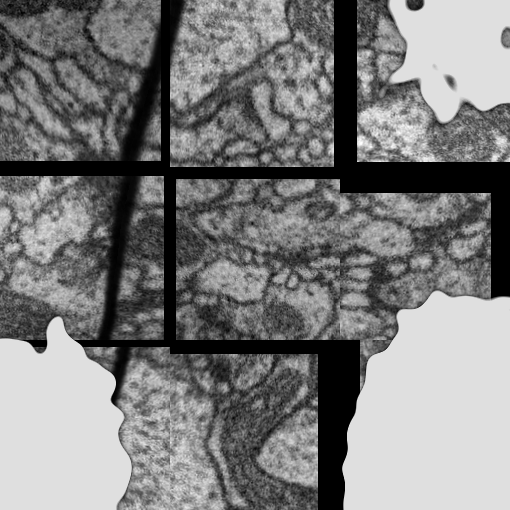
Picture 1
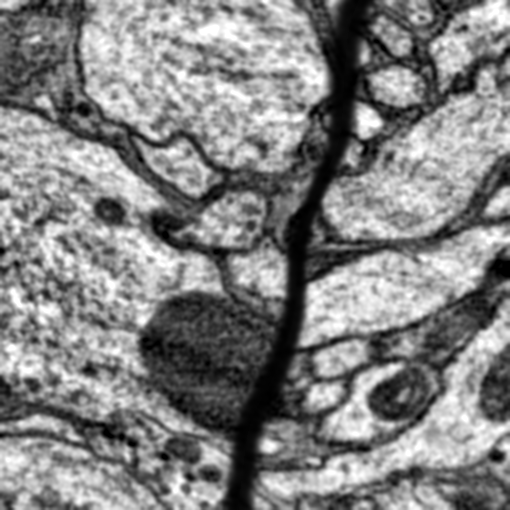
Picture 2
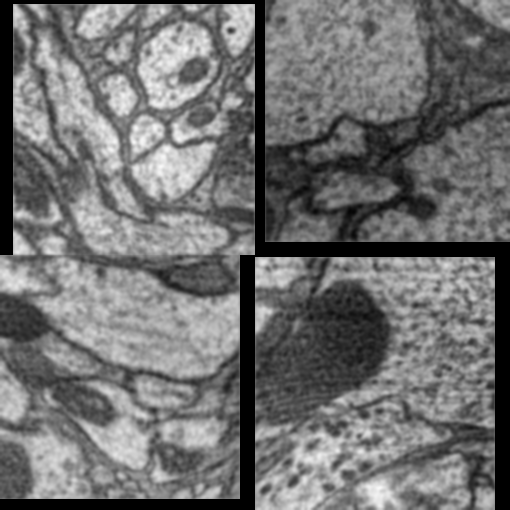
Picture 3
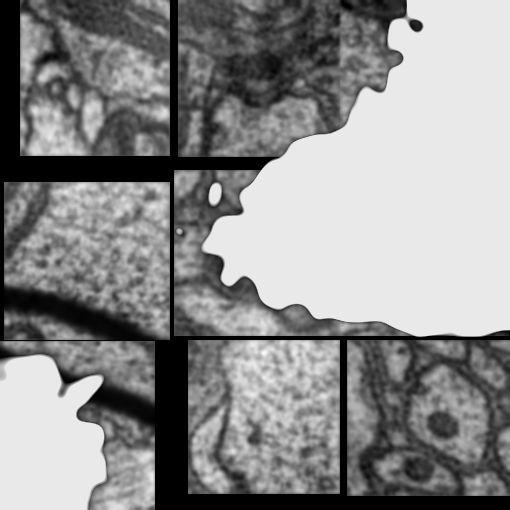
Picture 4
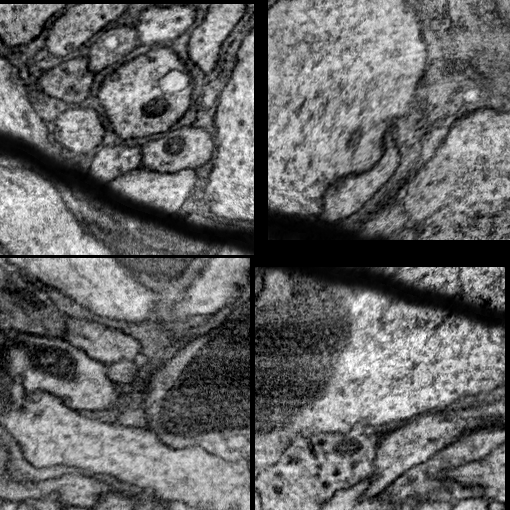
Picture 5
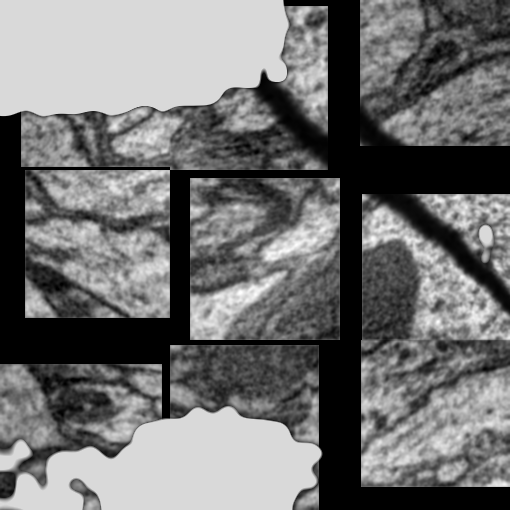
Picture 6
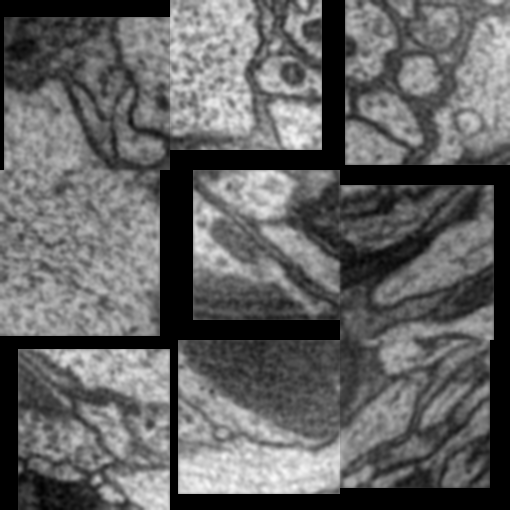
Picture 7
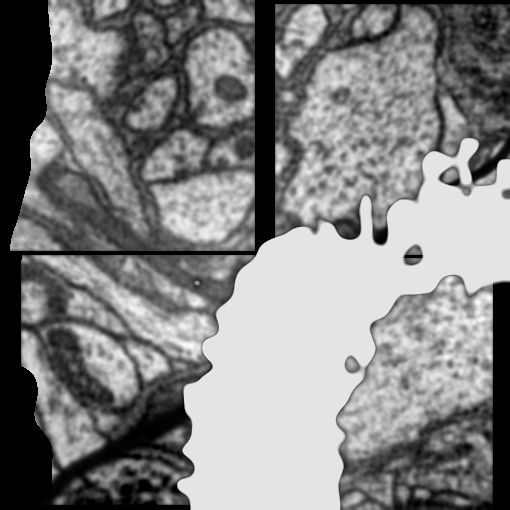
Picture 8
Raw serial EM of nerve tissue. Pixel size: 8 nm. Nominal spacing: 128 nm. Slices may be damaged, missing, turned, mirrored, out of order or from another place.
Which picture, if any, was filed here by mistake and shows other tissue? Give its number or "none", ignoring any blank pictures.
1

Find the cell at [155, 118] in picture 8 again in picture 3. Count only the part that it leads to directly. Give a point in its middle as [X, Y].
[118, 94]

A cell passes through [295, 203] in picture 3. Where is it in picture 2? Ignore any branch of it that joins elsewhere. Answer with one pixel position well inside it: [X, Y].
[260, 268]

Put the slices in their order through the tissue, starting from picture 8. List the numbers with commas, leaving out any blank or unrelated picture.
8, 4, 7, 5, 2, 6, 3

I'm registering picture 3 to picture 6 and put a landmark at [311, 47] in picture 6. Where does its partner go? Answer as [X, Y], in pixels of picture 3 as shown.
[367, 53]

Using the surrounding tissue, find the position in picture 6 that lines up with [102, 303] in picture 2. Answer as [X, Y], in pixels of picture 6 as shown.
[439, 257]

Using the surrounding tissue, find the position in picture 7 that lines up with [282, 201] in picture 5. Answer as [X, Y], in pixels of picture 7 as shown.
[186, 112]

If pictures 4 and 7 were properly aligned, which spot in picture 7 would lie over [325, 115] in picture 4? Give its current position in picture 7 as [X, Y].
[87, 116]

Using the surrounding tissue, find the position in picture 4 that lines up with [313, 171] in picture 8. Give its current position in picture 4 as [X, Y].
[355, 482]

